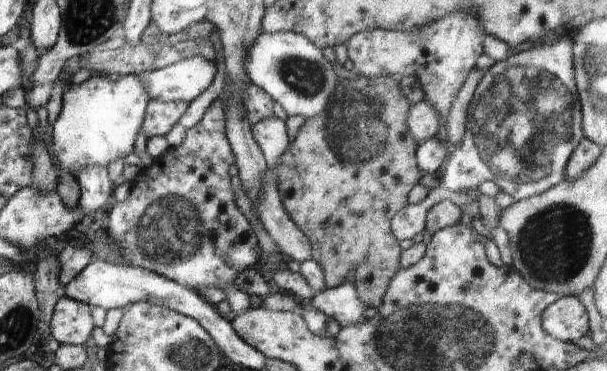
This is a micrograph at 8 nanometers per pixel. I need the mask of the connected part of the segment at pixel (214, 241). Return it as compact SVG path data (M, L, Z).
M216 99L213 104L207 108L201 120L199 120L193 128L187 130L181 146L177 146L177 148L169 147L169 150L167 150L164 156L151 160L150 163L141 166L141 170L132 183L129 198L124 202L114 204L113 209L107 213L107 218L109 219L109 224L105 224L107 232L115 241L117 249L120 249L121 256L127 265L155 272L155 274L159 274L164 278L177 282L177 284L181 286L185 286L185 288L189 288L189 290L199 293L200 289L213 287L217 282L221 282L221 284L234 284L235 278L237 278L243 270L253 267L253 265L258 262L259 256L261 256L262 253L258 244L258 238L251 224L247 221L247 218L239 212L239 208L237 208L235 204L233 188L231 188L229 169L231 165L236 163L236 159L231 151L230 143L227 141L225 124L226 114L223 111L223 104L220 100Z

